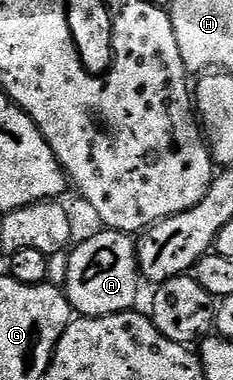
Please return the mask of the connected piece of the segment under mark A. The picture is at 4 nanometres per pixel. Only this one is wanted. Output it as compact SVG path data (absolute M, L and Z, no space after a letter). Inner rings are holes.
M104 228L101 231L101 234L96 234L85 242L77 241L71 247L67 255L68 266L62 273L64 295L73 311L86 318L105 318L111 314L123 314L131 311L135 307L132 305L136 302L137 243L129 235L120 234L117 230Z

